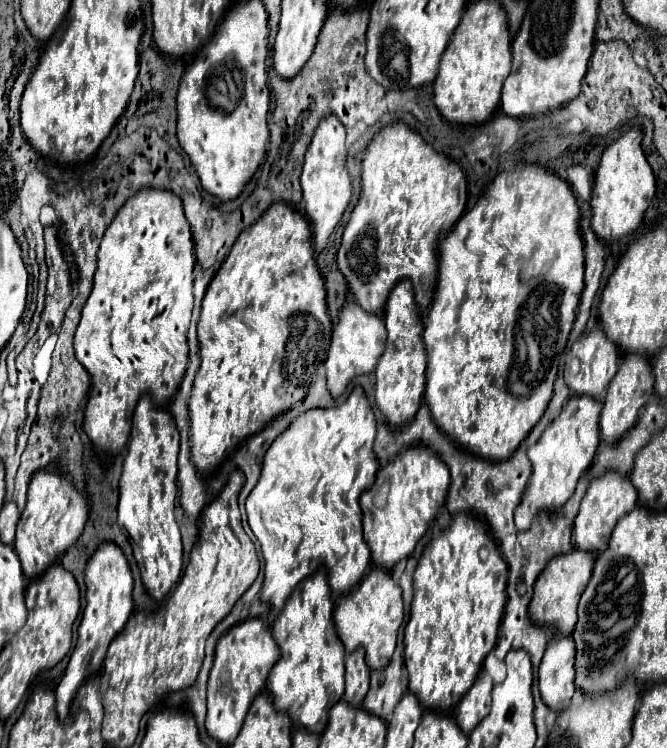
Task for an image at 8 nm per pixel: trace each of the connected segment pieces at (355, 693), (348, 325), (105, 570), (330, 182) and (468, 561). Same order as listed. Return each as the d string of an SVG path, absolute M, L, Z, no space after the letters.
M356 650L346 656L346 690L344 700L350 706L360 706L370 682L370 668L364 662L364 652Z
M356 302L346 304L338 314L338 324L332 328L332 340L330 340L326 360L324 360L330 394L334 398L338 398L338 396L344 394L348 382L354 376L370 374L374 370L380 354L384 352L384 344L386 344L384 318L378 316L378 314L364 312Z
M114 542L100 544L98 550L88 560L84 576L86 576L86 608L82 614L82 622L78 626L78 640L76 640L74 652L66 666L64 678L60 680L60 684L56 688L56 712L58 712L60 720L64 720L68 716L70 702L72 702L74 694L78 692L80 684L102 668L102 660L104 660L108 644L112 642L112 638L116 634L122 632L130 612L134 610L132 572L130 572L128 560L124 560L124 552L118 544L114 544Z
M330 114L324 116L312 136L312 142L306 150L304 156L304 166L302 166L302 176L300 176L300 184L302 184L302 192L304 192L304 208L308 218L312 220L312 232L314 232L314 248L316 252L320 252L326 246L328 236L332 234L334 226L340 222L350 196L352 196L352 184L350 184L350 176L346 172L346 132L342 122Z
M456 516L448 528L440 532L422 552L414 572L414 598L410 620L404 630L404 662L410 678L410 692L414 692L426 710L452 712L472 680L482 670L484 658L494 648L498 638L498 624L506 600L506 578L508 566L498 550L498 544L488 536L484 522L474 516Z

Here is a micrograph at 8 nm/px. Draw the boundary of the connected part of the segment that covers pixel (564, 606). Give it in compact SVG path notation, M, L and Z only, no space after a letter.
M574 548L572 552L554 556L544 572L536 578L534 584L534 596L530 602L530 614L534 622L556 626L562 634L570 634L576 626L576 608L580 602L580 596L592 576L592 566L594 566L594 554L592 552L580 552Z

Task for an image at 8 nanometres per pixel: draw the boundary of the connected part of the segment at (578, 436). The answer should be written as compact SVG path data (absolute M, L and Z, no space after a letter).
M572 396L560 412L560 416L540 436L540 440L532 448L528 448L532 476L526 486L522 504L516 508L514 516L516 526L520 530L526 530L530 526L536 512L564 506L568 498L574 494L576 482L592 464L592 458L600 442L600 408L602 404L598 400L592 400L592 396Z

